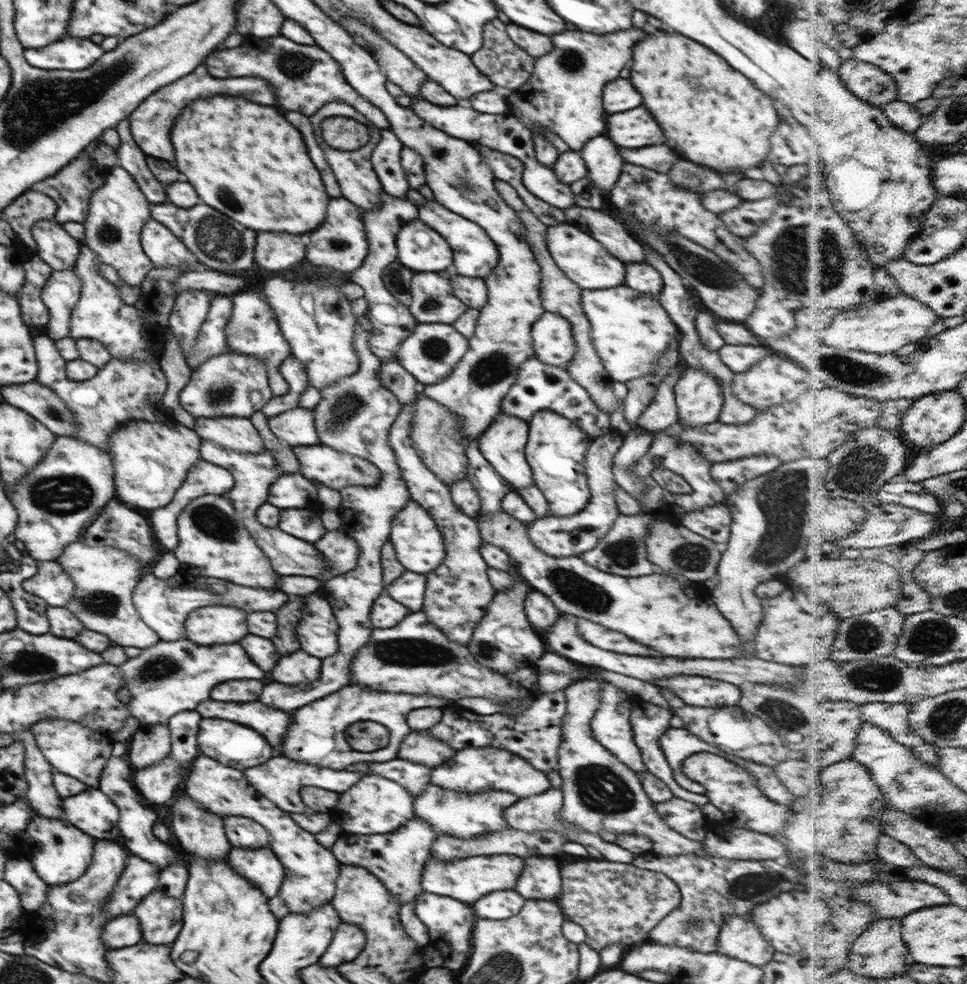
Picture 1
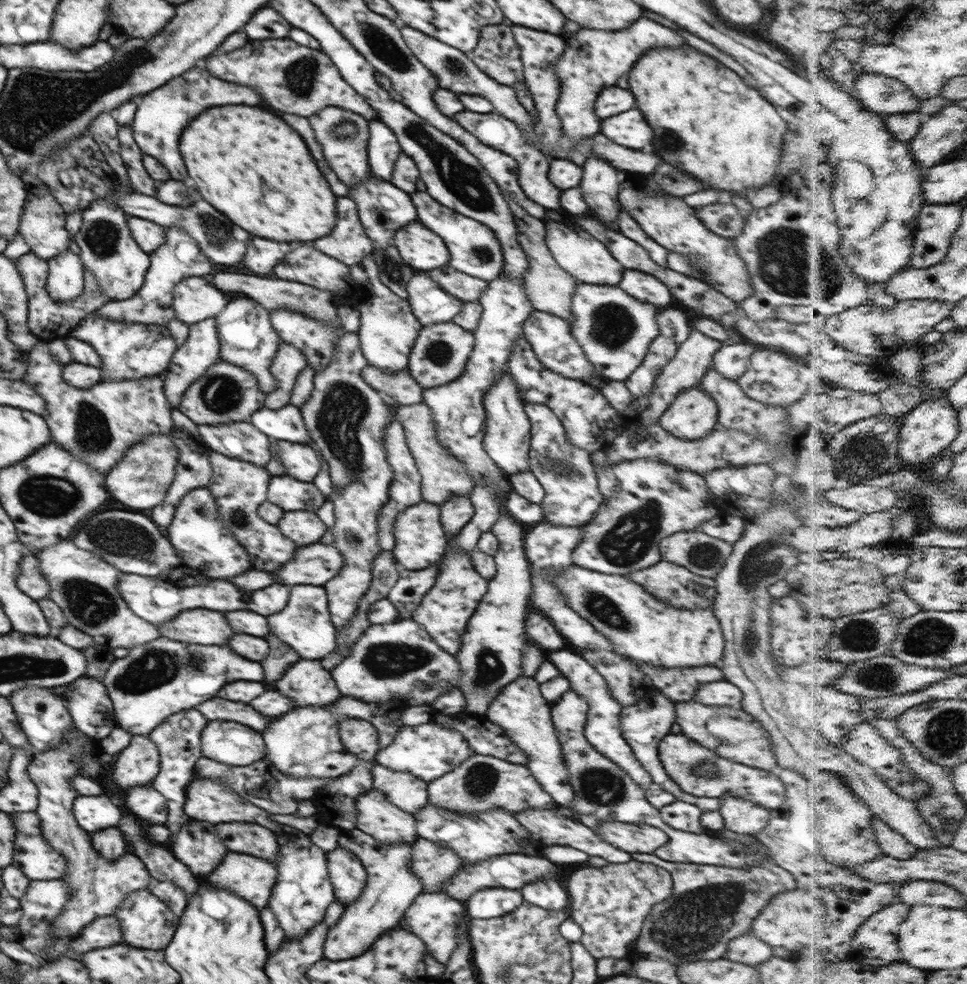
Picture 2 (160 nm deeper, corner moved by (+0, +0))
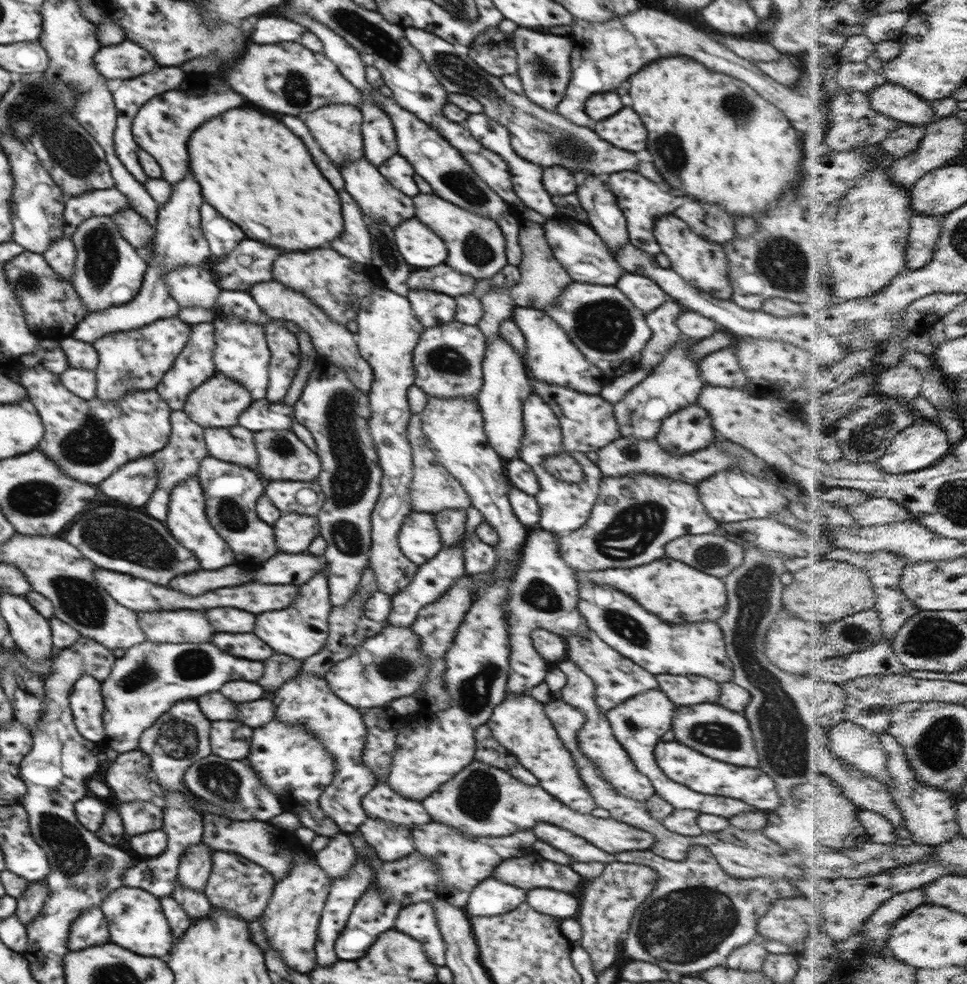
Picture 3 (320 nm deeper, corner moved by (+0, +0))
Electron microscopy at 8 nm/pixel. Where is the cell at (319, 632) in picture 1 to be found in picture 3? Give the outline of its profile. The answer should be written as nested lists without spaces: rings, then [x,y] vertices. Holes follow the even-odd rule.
[[[327,570],[318,572],[308,582],[302,584],[299,592],[300,596],[294,600],[292,608],[280,612],[264,612],[256,616],[256,636],[260,636],[260,640],[264,640],[278,654],[288,654],[294,656],[296,660],[304,660],[320,652],[328,640],[326,622],[333,604],[329,597]]]

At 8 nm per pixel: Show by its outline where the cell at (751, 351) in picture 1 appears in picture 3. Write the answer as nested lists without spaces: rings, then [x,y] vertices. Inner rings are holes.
[[[733,345],[701,358],[699,373],[705,385],[743,389],[747,383]]]

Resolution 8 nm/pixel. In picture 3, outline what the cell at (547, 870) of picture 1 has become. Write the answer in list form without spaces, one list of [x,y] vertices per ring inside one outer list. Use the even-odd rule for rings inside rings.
[[[534,888],[526,892],[526,902],[536,908],[536,912],[544,912],[548,916],[556,916],[560,919],[573,919],[578,912],[578,900],[572,893],[556,892],[552,888]]]

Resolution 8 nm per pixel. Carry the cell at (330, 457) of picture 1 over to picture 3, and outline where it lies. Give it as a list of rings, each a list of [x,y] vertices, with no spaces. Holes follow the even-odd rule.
[[[263,430],[253,432],[258,464],[254,471],[266,482],[276,480],[291,481],[317,481],[321,470],[319,456],[313,452],[304,442],[300,441],[294,431],[287,430]]]

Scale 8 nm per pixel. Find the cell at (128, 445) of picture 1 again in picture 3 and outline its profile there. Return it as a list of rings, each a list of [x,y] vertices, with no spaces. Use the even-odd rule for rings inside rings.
[[[149,454],[123,464],[98,484],[102,494],[130,508],[146,507],[157,485],[158,471]]]

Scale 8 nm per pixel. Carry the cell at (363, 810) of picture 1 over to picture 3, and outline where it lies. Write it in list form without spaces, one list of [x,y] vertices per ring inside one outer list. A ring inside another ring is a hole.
[[[368,817],[358,832],[382,862],[394,862],[415,851],[411,831],[401,824],[388,824]]]

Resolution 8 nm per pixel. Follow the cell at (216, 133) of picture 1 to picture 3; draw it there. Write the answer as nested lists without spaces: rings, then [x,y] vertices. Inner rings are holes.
[[[232,108],[202,124],[190,136],[188,152],[206,202],[238,224],[248,238],[286,250],[314,250],[342,234],[338,192],[312,164],[302,140],[282,122],[254,110]]]

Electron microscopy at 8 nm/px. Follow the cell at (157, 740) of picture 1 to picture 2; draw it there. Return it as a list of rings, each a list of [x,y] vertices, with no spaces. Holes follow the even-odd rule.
[[[146,734],[133,735],[129,745],[120,751],[112,768],[112,780],[124,792],[153,781],[160,772],[158,747]]]

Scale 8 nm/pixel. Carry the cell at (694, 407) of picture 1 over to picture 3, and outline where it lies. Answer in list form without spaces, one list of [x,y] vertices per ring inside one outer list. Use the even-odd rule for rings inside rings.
[[[690,404],[662,421],[655,440],[668,452],[696,452],[715,440],[712,419],[704,408]]]

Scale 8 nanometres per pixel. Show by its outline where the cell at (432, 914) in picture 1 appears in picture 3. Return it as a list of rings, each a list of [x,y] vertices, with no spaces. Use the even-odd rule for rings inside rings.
[[[429,901],[408,904],[400,909],[394,929],[419,940],[428,957],[438,967],[446,964],[446,945],[440,934],[434,909]]]

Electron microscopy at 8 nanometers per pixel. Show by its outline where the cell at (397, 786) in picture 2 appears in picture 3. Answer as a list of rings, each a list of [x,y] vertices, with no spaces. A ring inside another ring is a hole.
[[[387,783],[375,784],[364,796],[364,805],[368,817],[388,824],[401,824],[410,831],[421,824],[428,824],[431,820],[420,800],[404,798]]]

